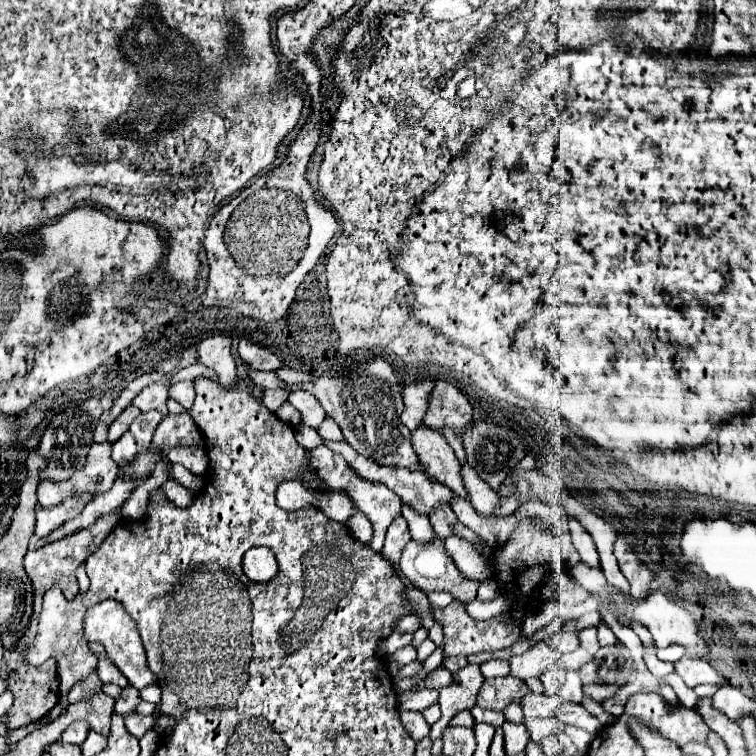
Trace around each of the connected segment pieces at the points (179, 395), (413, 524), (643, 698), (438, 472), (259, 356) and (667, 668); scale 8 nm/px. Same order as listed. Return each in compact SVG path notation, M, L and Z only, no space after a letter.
M182 381L170 387L170 397L178 401L186 411L190 411L192 401L194 401L194 383L192 381Z
M402 503L402 517L406 519L408 527L410 527L410 535L416 541L424 541L424 539L436 539L436 533L432 531L432 525L428 521L428 515L418 513L416 509L412 509L410 505Z
M636 693L630 697L626 711L634 711L634 717L656 729L666 739L674 743L706 741L710 729L696 709L676 707L676 713L670 713L664 699L656 693Z
M420 425L416 431L412 431L412 445L420 457L420 463L424 465L424 471L432 479L444 483L456 495L468 497L460 477L460 463L442 431Z
M242 338L238 344L240 357L254 370L275 371L284 367L284 362L276 355L270 353L265 347L260 347L250 341L249 338Z
M645 629L645 633L638 636L641 638L643 644L644 661L648 670L657 677L665 677L672 673L674 671L674 664L661 661L657 658L656 646L649 631Z

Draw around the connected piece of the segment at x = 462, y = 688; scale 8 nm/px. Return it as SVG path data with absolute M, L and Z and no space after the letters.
M466 665L454 673L452 683L440 689L438 703L442 709L442 717L432 725L430 739L438 739L444 731L444 727L448 727L450 719L458 711L472 709L476 705L476 697L482 687L482 681L484 681L484 675L480 673L478 665Z

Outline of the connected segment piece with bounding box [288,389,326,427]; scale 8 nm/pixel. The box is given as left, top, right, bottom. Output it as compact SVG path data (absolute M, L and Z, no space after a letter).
M297 389L291 392L288 401L301 413L302 423L308 427L318 427L326 417L319 401L307 391Z

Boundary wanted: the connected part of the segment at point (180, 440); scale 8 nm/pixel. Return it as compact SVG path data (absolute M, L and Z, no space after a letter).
M188 413L184 415L166 415L162 423L156 427L152 437L152 447L168 449L168 447L196 447L202 445L202 435Z

